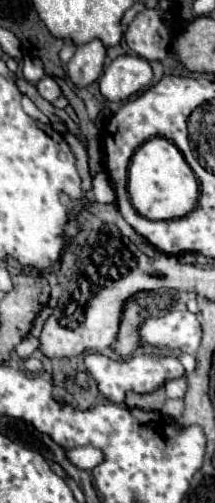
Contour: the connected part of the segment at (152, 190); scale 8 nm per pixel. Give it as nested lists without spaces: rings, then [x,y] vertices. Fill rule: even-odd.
[[[154,137],[136,150],[129,166],[127,191],[133,207],[143,217],[153,221],[185,217],[195,209],[199,199],[199,185],[195,173],[185,161],[181,151],[163,137]]]

